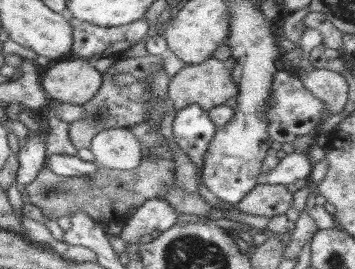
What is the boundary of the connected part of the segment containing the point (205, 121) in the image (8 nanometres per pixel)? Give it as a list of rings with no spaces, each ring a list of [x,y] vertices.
[[[191,104],[183,109],[176,110],[172,123],[173,141],[195,165],[201,195],[212,207],[216,206],[219,210],[230,210],[235,205],[219,199],[203,184],[203,178],[201,178],[204,156],[215,135],[215,131],[217,131],[217,126],[199,104]]]

